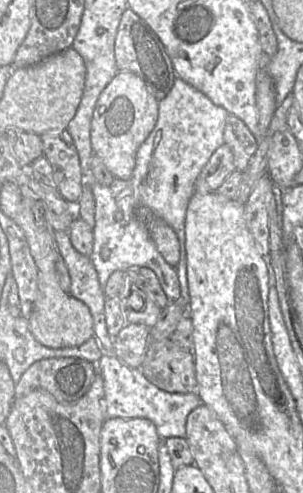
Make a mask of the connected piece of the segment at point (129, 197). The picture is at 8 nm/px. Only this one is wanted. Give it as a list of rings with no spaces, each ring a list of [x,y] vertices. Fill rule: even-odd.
[[[177,77],[167,96],[158,102],[155,127],[140,145],[136,163],[129,179],[115,178],[106,186],[85,176],[95,201],[94,245],[90,256],[102,288],[118,270],[148,267],[152,269],[169,303],[181,296],[178,274],[157,250],[146,231],[149,214],[159,214],[178,236],[180,249],[185,249],[185,218],[196,181],[214,151],[224,142],[224,129],[229,113],[215,105],[204,93]],[[139,208],[142,216],[134,215]]]

